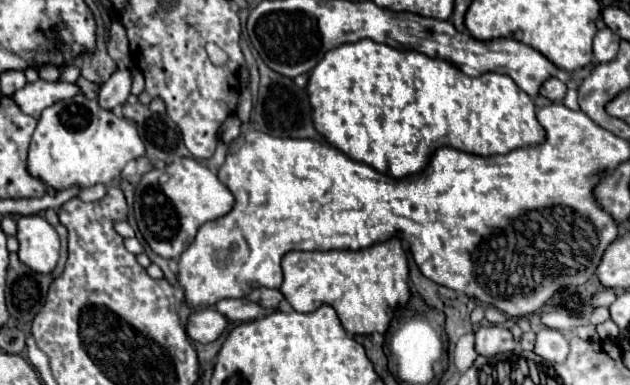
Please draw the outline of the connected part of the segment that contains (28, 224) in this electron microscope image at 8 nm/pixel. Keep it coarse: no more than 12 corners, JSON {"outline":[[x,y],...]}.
{"outline":[[39,214],[17,220],[19,260],[51,274],[59,236]]}

